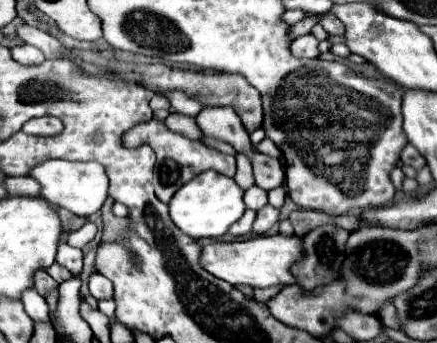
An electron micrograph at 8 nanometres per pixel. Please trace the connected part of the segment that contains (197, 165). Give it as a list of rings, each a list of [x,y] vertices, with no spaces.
[[[147,121],[147,123],[139,123],[135,127],[131,127],[131,131],[127,131],[127,135],[123,135],[123,143],[137,143],[139,145],[149,145],[155,155],[157,155],[157,165],[155,165],[155,195],[163,201],[169,203],[171,197],[175,195],[175,191],[179,187],[183,187],[183,183],[187,183],[191,177],[203,173],[203,171],[217,171],[221,175],[233,177],[235,175],[235,157],[233,155],[223,155],[211,147],[205,147],[201,141],[191,141],[183,135],[171,133],[165,129],[163,121]]]

